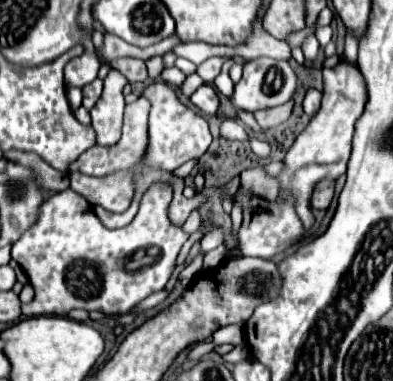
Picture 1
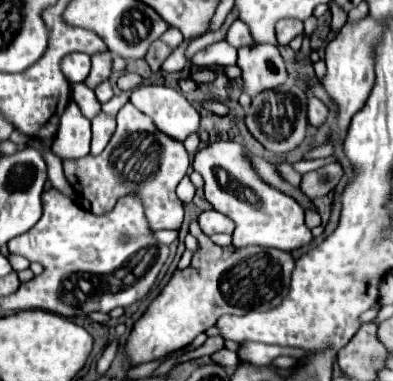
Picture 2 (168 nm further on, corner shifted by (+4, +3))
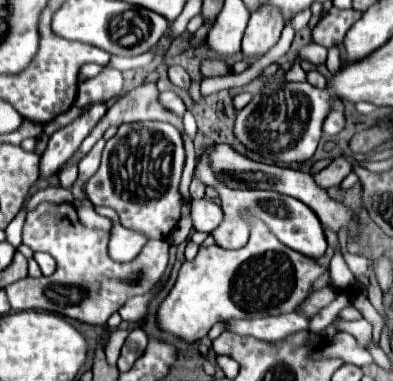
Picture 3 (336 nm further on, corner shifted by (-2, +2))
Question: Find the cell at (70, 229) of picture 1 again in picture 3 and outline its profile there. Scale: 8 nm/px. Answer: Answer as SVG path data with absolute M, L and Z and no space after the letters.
M40 203L34 211L28 213L26 217L26 225L24 225L24 235L22 235L22 243L26 243L30 249L34 251L46 251L56 259L56 271L50 277L26 277L20 279L12 285L6 287L8 293L8 301L12 305L12 311L50 311L62 317L70 317L70 319L78 319L82 323L88 325L106 325L108 317L118 311L126 299L136 297L136 295L144 295L148 293L164 275L166 267L168 267L168 241L148 241L144 245L144 249L140 251L140 255L130 261L130 263L116 263L108 257L108 233L98 231L98 229L88 229L80 223L80 219L76 217L76 209L70 203Z

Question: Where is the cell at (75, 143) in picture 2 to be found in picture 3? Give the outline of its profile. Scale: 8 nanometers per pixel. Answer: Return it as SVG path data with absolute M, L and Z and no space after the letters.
M76 165L62 169L62 171L60 171L60 175L58 175L60 185L62 185L62 187L66 187L66 189L70 189L70 185L76 181L76 177L78 177L78 169L76 169Z

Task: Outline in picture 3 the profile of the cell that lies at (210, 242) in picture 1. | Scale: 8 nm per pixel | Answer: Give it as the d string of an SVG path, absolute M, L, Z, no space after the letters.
M192 199L192 225L196 231L210 233L222 221L222 209L210 199Z

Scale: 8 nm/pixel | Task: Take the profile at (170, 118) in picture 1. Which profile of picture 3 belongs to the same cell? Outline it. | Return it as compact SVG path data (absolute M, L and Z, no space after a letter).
M164 91L164 93L160 93L160 103L162 103L166 109L170 109L170 111L174 111L174 113L178 113L178 115L184 115L184 111L186 111L184 101L182 101L174 91Z

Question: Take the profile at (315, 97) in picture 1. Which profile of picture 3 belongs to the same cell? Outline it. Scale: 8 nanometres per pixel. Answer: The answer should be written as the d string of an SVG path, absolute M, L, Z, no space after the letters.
M332 111L328 115L328 119L324 121L324 133L330 135L330 137L334 137L334 135L338 135L344 129L344 125L346 125L344 113L342 111Z

